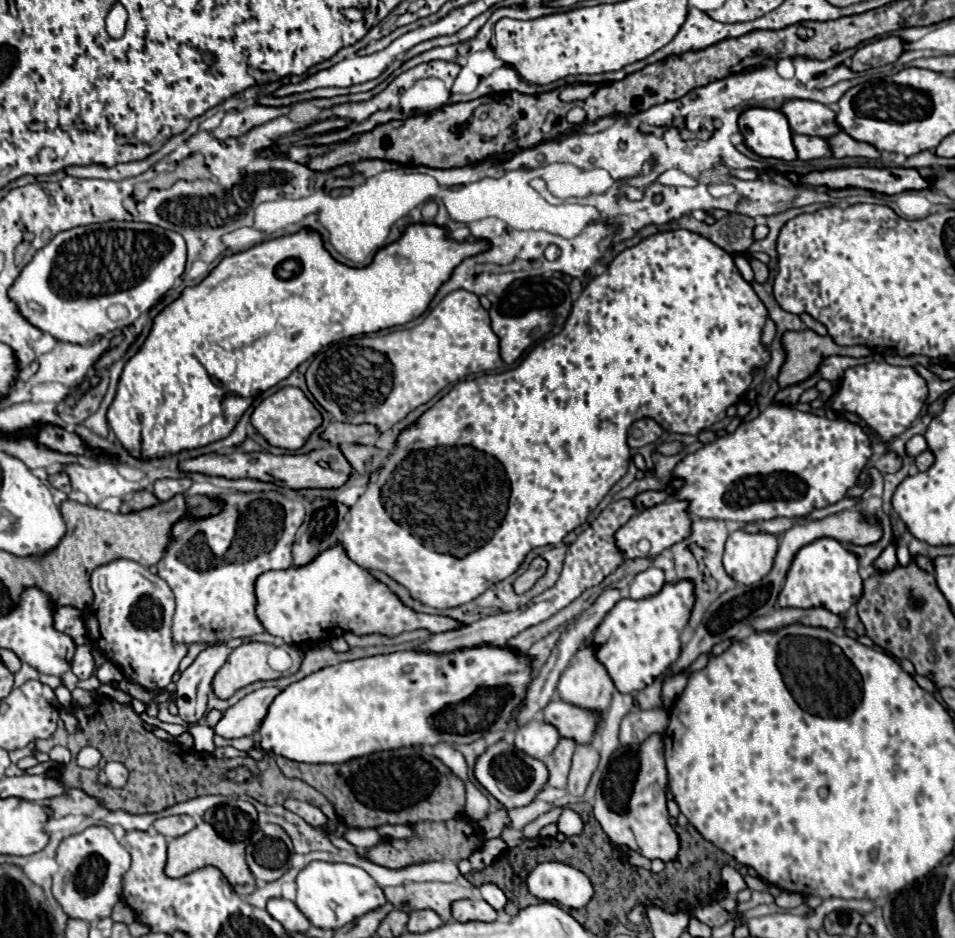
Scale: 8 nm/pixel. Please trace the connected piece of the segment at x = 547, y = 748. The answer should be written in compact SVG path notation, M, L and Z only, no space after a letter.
M534 719L534 721L528 721L526 725L518 727L514 745L520 747L520 751L524 751L536 759L544 759L546 755L550 755L554 751L558 741L560 741L560 733L554 725L550 725L542 719Z

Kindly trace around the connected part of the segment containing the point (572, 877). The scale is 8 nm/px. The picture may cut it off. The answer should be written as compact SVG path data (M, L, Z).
M540 863L526 879L528 889L542 901L556 901L570 909L584 907L592 897L590 879L566 863Z

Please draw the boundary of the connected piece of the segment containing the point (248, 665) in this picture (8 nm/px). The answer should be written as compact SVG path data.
M248 641L236 647L224 667L216 673L212 681L214 695L218 699L230 699L238 689L266 679L278 679L282 673L274 671L266 657L268 657L270 645Z

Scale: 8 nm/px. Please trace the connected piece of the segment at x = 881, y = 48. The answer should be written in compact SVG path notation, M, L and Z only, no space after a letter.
M898 35L876 39L856 51L852 69L866 71L870 67L882 67L886 63L894 63L902 55L902 51L904 51L904 41Z

